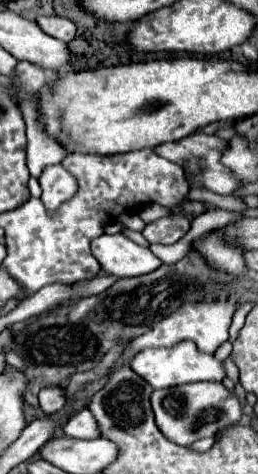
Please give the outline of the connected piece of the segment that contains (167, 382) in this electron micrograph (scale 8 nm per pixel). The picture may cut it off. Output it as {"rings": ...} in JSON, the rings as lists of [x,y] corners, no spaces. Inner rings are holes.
{"rings":[[[179,342],[173,348],[147,348],[131,360],[131,370],[135,374],[139,374],[143,380],[147,380],[155,390],[181,386],[181,384],[189,384],[189,382],[201,382],[201,380],[221,382],[225,378],[223,364],[213,354],[199,352],[193,342]]]}

